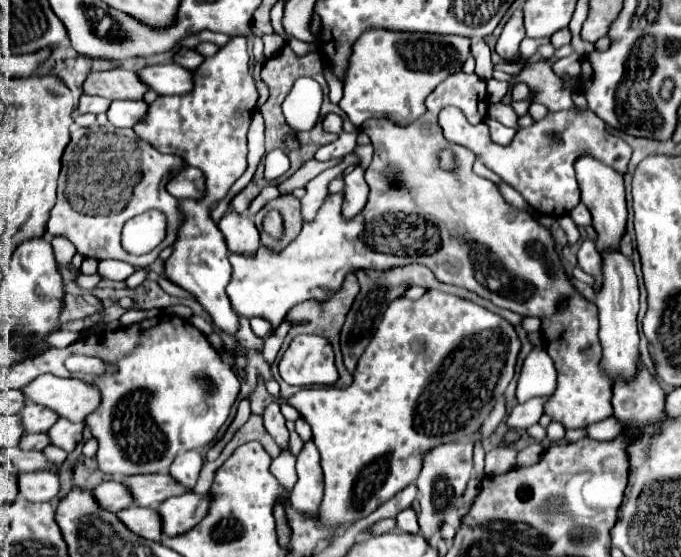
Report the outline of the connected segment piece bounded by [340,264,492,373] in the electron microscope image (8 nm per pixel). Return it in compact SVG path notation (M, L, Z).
M412 264L412 266L404 266L404 268L392 268L388 272L374 272L374 270L358 270L356 272L358 276L358 282L360 282L360 294L354 302L354 306L350 308L348 316L346 316L346 324L342 328L342 333L340 338L340 347L343 357L343 362L345 367L350 373L353 373L359 357L363 354L368 346L368 342L372 340L380 320L382 320L382 314L384 310L388 308L388 304L402 296L410 286L422 286L426 290L442 290L442 292L448 292L448 294L454 294L458 298L464 298L464 300L472 300L480 306L486 306L486 308L492 308L486 300L482 300L480 296L464 290L464 288L458 288L458 286L450 286L450 284L444 284L444 282L438 282L436 276L432 272L428 272L428 268L420 266L420 264Z

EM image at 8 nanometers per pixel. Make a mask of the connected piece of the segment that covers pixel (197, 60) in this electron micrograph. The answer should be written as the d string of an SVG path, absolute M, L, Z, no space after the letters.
M182 48L176 56L174 56L174 62L182 64L184 68L190 68L190 70L196 70L202 62L204 62L204 56L196 52L196 48Z

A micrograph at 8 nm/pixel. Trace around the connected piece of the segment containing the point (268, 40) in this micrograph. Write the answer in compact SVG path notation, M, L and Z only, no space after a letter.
M277 34L263 35L262 40L264 43L264 52L267 57L272 57L275 51L278 54L283 48L283 39Z

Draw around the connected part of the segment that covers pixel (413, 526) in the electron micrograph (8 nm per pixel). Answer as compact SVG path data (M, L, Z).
M412 508L402 510L402 512L396 516L396 524L398 524L398 530L402 530L402 532L418 532L416 512L414 512Z

